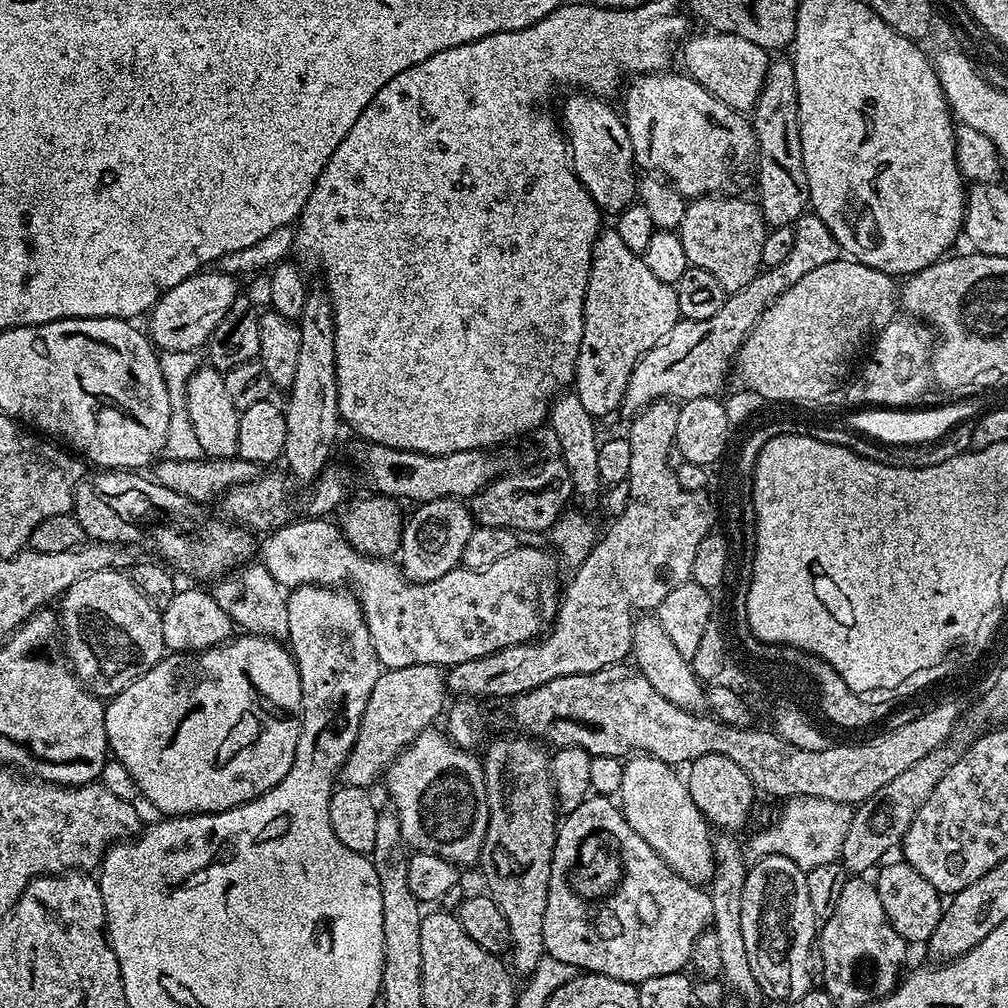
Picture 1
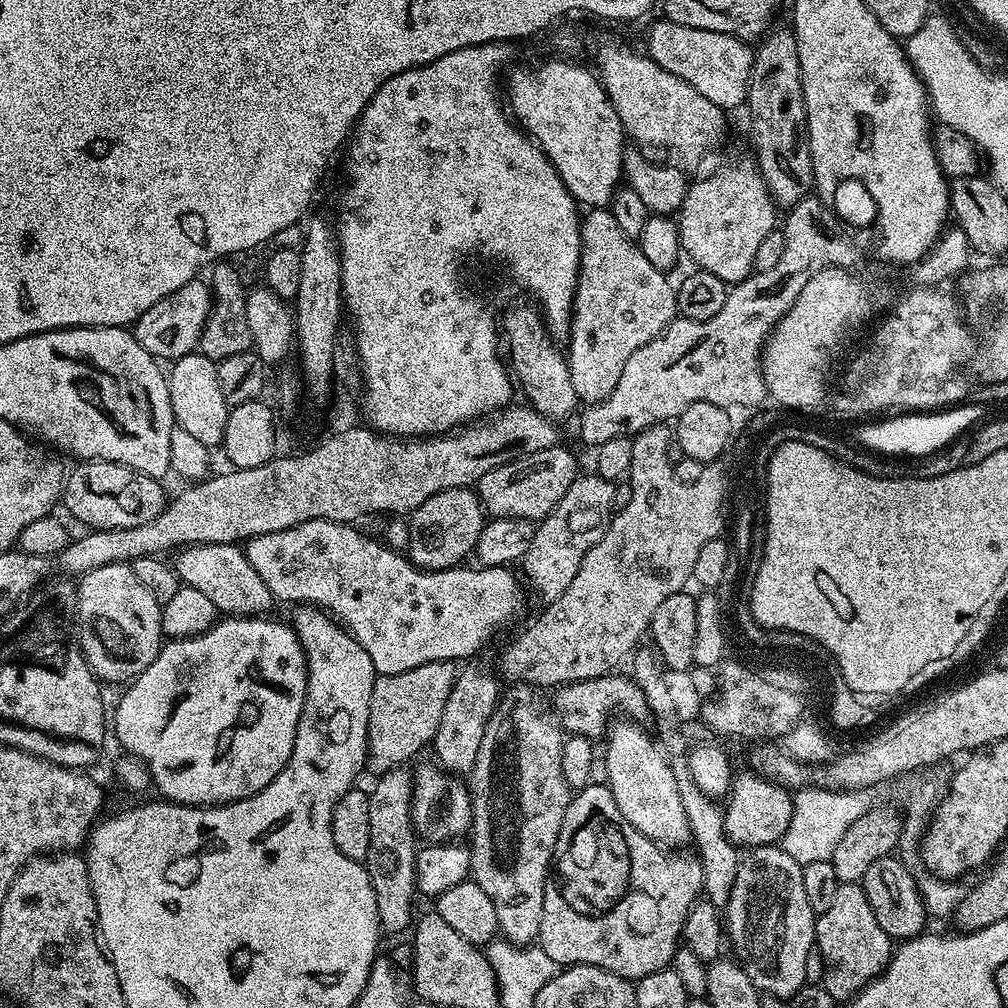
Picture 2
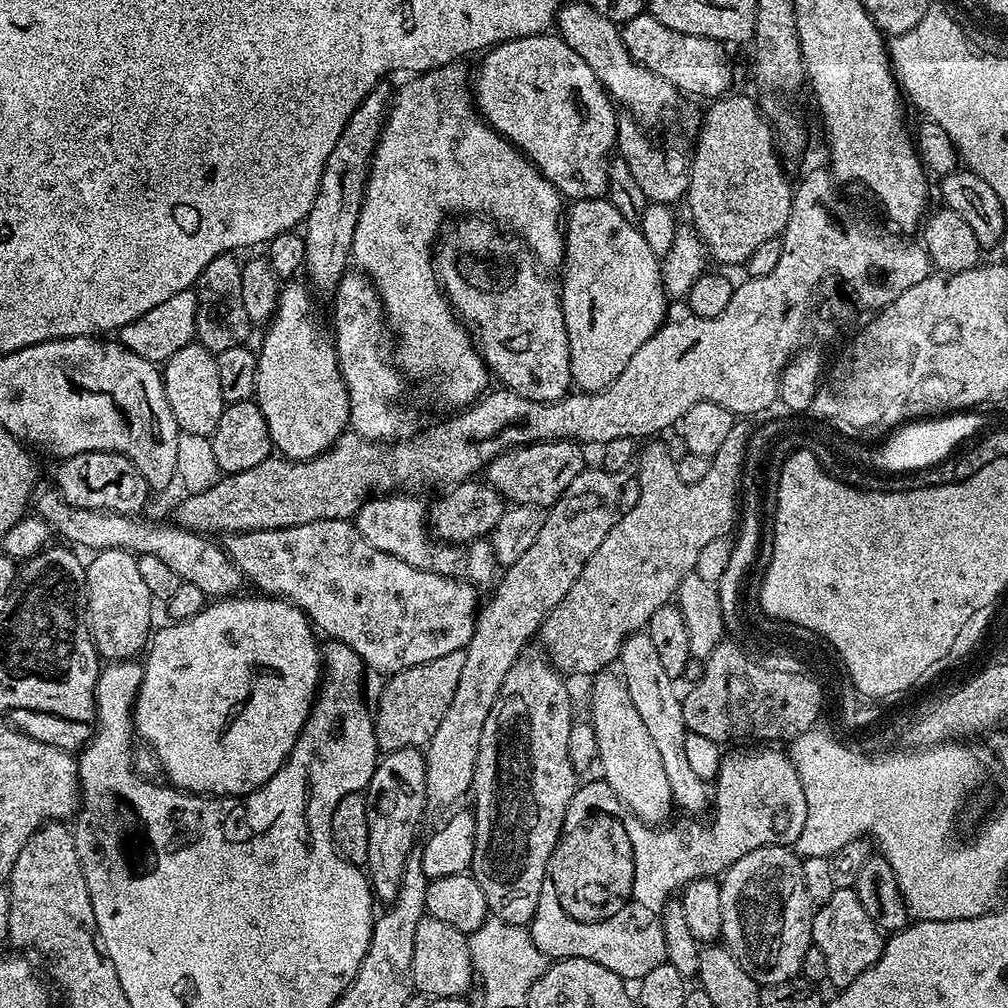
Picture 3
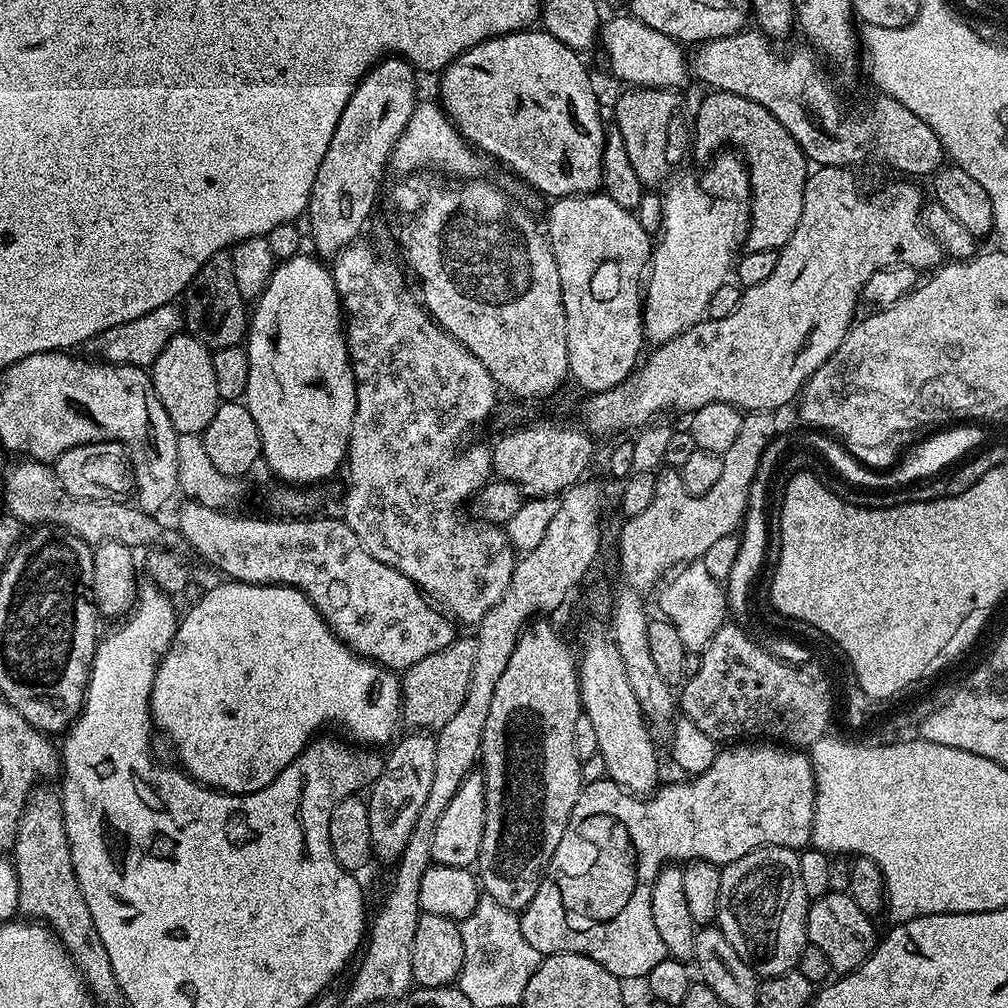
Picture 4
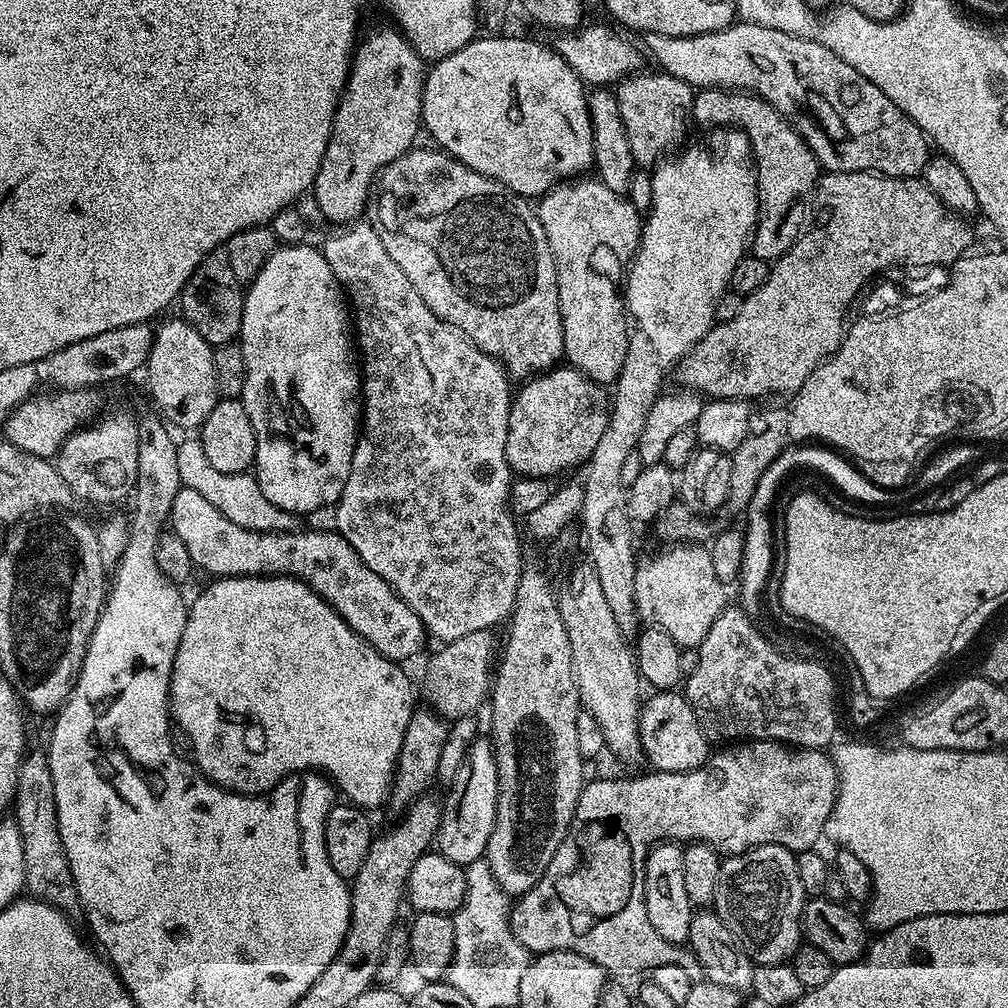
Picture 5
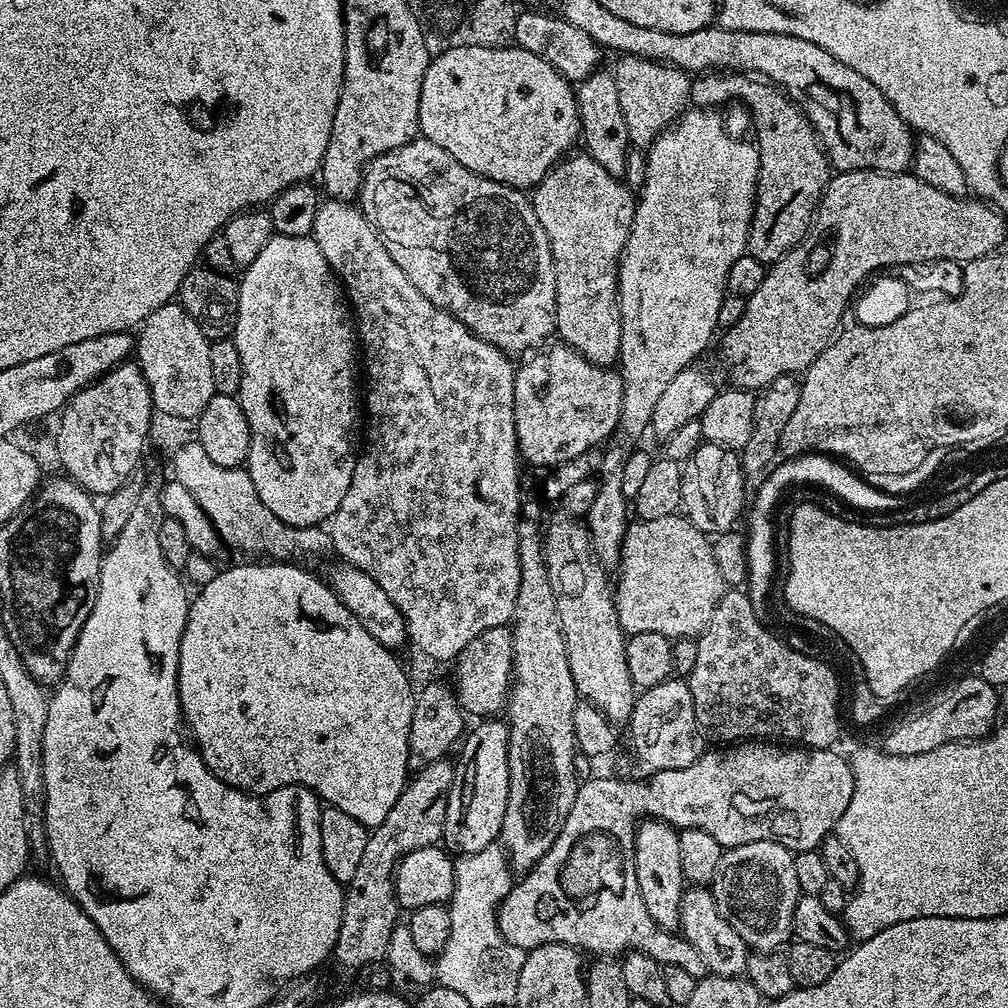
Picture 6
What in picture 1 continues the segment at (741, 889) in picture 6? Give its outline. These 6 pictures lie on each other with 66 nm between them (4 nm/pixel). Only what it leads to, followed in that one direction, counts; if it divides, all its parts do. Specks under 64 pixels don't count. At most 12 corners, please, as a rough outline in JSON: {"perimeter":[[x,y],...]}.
{"perimeter":[[761,856],[742,938],[772,1000],[813,991],[818,921],[805,869]]}

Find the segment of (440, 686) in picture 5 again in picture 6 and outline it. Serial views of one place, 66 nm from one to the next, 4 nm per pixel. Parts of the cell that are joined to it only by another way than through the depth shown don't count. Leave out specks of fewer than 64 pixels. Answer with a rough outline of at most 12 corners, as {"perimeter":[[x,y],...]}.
{"perimeter":[[494,626],[454,661],[469,717],[505,711],[512,629]]}

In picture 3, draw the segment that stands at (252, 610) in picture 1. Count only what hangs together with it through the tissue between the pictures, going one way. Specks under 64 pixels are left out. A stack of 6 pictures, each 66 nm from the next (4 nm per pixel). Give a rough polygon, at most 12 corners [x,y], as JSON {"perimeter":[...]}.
{"perimeter":[[41,491],[34,512],[69,545],[162,558],[208,598],[246,584],[207,535]]}

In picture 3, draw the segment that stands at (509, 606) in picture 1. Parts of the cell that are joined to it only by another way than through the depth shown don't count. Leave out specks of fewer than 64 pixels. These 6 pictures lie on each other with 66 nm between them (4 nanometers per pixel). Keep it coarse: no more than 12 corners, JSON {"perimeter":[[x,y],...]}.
{"perimeter":[[352,520],[233,532],[251,583],[371,671],[463,652],[477,585]]}

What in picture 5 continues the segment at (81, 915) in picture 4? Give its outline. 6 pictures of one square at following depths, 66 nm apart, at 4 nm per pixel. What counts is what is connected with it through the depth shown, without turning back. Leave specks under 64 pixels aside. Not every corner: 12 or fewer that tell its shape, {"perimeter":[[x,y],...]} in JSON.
{"perimeter":[[43,747],[20,763],[14,819],[26,850],[26,888],[75,909],[58,834],[54,778]]}

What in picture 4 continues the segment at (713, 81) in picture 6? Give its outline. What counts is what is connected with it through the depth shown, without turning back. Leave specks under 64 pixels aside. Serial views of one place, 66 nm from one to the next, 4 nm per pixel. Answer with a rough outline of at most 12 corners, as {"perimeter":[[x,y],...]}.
{"perimeter":[[707,93],[690,152],[748,166],[747,251],[776,252],[802,216],[810,161],[758,102]]}

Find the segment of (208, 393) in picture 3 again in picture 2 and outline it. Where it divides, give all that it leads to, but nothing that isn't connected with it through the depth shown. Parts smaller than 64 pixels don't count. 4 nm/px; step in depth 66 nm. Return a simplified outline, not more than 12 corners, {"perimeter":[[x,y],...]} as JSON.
{"perimeter":[[175,361],[168,393],[176,428],[223,445],[230,405],[217,361]]}

